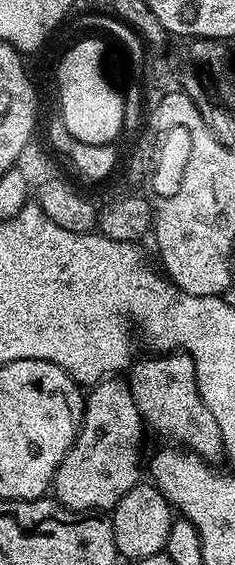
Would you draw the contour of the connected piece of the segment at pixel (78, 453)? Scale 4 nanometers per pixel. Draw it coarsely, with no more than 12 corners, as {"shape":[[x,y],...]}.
{"shape":[[122,378],[89,389],[54,475],[73,512],[140,483],[144,421]]}

